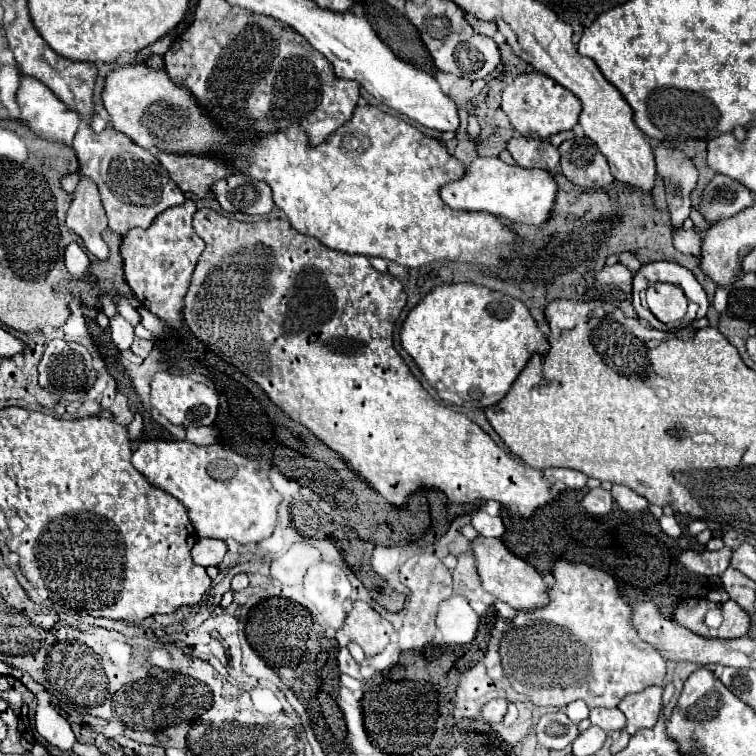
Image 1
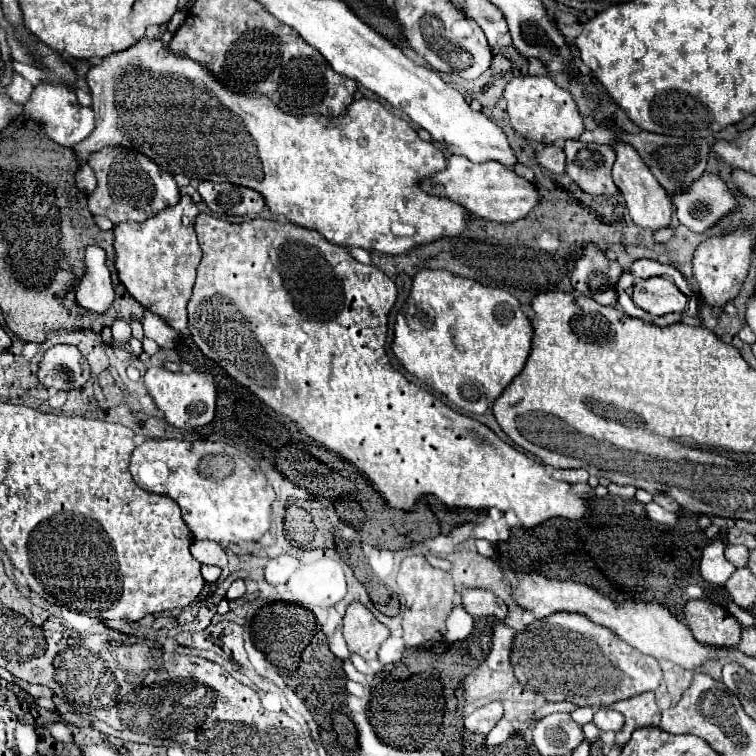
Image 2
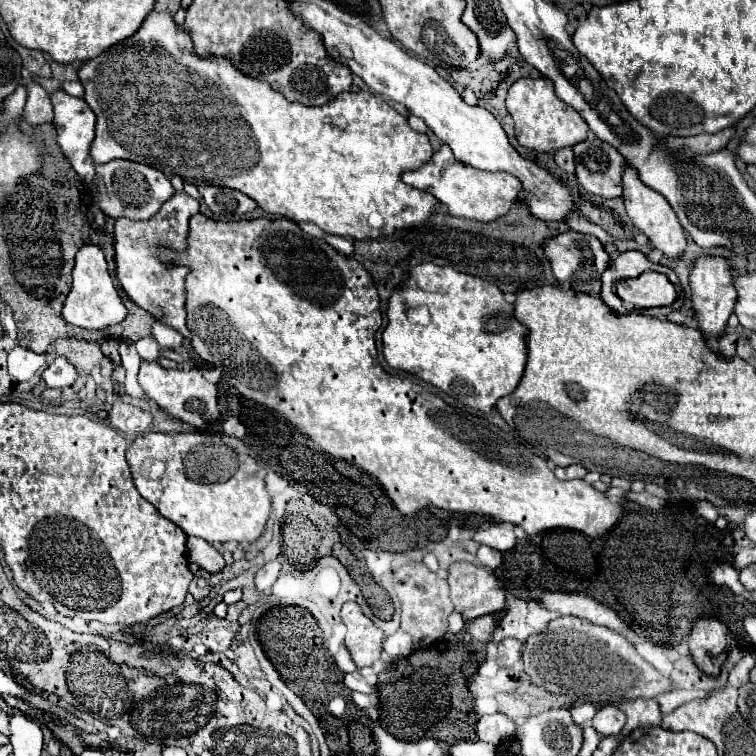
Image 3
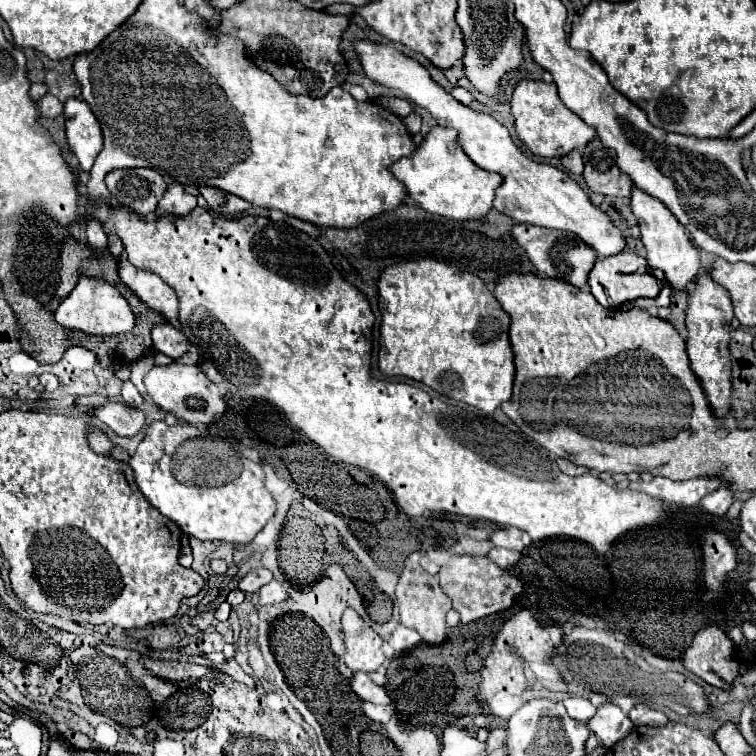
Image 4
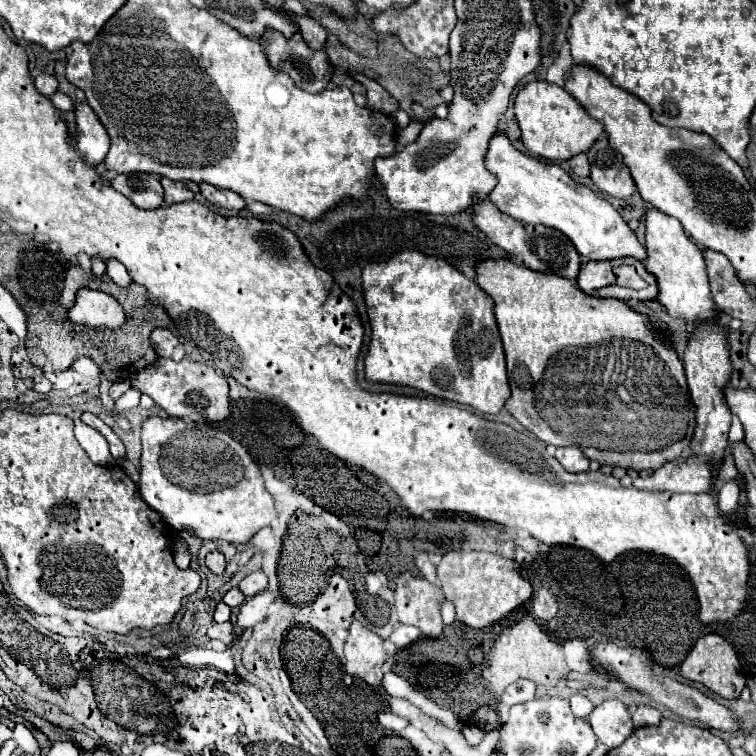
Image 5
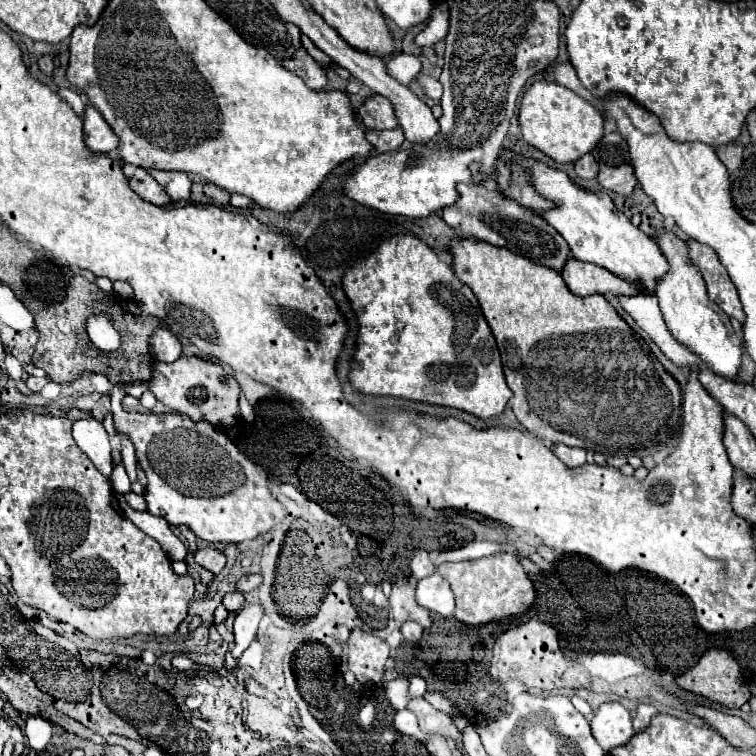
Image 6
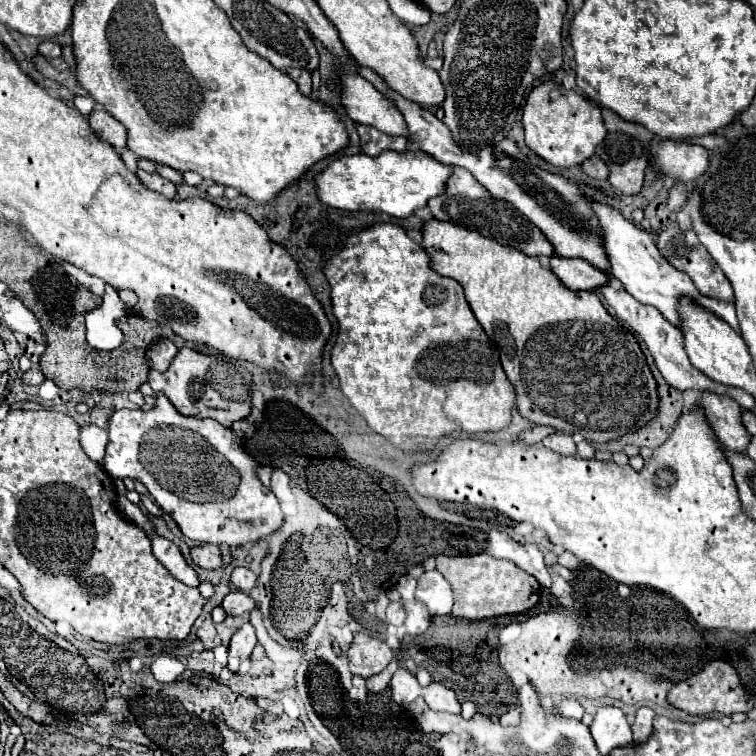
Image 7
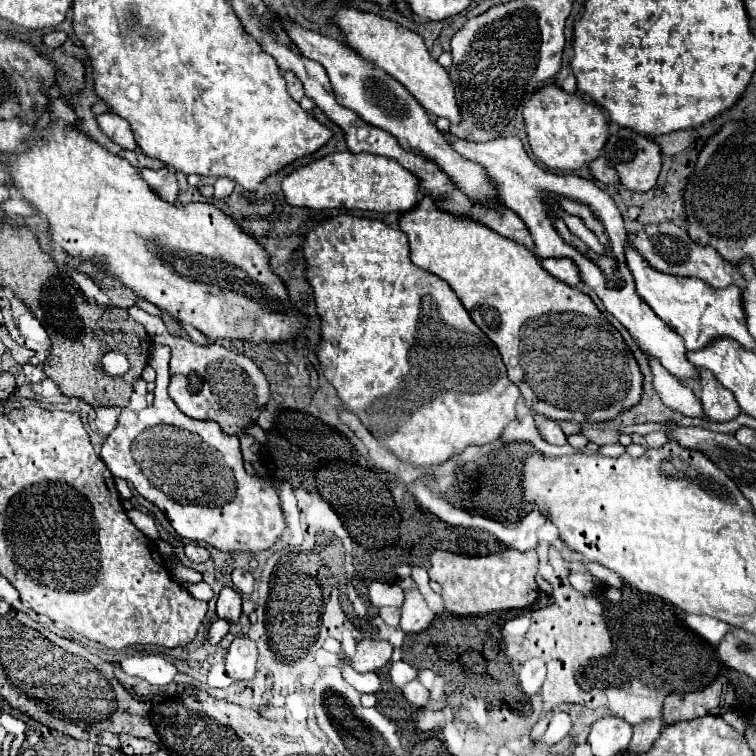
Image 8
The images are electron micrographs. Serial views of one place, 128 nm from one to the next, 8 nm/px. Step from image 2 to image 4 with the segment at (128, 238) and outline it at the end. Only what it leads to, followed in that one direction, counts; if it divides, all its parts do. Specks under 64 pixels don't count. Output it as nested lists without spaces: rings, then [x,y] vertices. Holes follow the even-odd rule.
[[[172,182],[168,184],[168,190],[164,194],[164,198],[158,204],[156,216],[164,216],[164,214],[172,214],[172,216],[186,216],[192,212],[192,208],[196,206],[196,196],[184,192],[184,186],[180,182]],[[122,252],[118,260],[118,274],[120,280],[144,302],[148,308],[160,312],[168,322],[178,322],[178,298],[176,292],[160,280],[150,270],[134,268],[134,264],[126,262],[126,252]]]

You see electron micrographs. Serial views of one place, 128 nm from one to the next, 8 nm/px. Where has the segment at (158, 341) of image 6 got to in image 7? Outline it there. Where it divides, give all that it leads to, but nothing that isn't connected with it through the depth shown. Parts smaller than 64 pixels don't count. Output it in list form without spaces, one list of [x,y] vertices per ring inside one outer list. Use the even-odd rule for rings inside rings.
[[[162,338],[160,342],[156,342],[152,348],[150,348],[150,362],[154,368],[158,368],[160,372],[172,362],[172,358],[178,354],[178,348],[168,340],[168,338]]]

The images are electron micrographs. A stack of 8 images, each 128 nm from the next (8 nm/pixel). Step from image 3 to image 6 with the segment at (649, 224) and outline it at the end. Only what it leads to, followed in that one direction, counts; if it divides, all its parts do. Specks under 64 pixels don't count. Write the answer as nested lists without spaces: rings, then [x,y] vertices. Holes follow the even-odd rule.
[[[658,228],[654,240],[670,264],[666,276],[658,278],[658,286],[654,290],[668,330],[680,344],[690,346],[696,352],[696,356],[700,356],[712,368],[714,374],[738,380],[740,356],[742,356],[740,338],[736,336],[730,318],[714,302],[710,302],[702,274],[698,272],[698,268],[694,268],[688,256],[686,240],[678,238],[668,228]]]

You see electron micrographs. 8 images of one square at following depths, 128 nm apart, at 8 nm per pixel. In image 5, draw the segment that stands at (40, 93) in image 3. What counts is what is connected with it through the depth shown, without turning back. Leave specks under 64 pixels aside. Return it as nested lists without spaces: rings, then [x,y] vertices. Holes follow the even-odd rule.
[[[56,92],[56,94],[50,98],[50,102],[54,104],[56,110],[62,110],[62,112],[68,112],[68,110],[74,108],[74,102],[72,102],[66,94],[60,94],[60,92]]]

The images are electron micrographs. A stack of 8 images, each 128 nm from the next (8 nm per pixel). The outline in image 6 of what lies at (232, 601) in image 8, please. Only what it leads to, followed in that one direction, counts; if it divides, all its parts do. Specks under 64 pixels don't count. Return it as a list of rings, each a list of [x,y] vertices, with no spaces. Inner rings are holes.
[[[232,592],[232,594],[226,594],[222,604],[228,608],[228,612],[238,612],[242,606],[244,606],[244,594],[242,592]]]

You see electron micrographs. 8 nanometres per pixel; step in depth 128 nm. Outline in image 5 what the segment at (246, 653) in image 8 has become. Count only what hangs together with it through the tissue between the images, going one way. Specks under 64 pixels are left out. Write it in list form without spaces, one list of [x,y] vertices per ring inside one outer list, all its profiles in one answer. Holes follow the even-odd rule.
[[[264,590],[262,594],[258,596],[252,596],[248,598],[242,606],[240,606],[240,612],[238,612],[238,626],[240,628],[252,628],[254,624],[262,622],[266,618],[266,612],[268,612],[268,606],[274,602],[276,594],[270,592],[270,590]]]

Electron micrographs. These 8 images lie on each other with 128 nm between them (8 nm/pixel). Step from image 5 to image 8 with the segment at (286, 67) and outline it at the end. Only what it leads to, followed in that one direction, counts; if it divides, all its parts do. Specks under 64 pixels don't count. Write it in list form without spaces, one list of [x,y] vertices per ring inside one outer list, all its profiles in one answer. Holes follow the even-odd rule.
[[[286,72],[286,74],[284,74],[284,78],[286,78],[286,82],[288,82],[288,94],[290,94],[296,102],[300,102],[300,100],[302,100],[302,96],[304,96],[302,82],[298,80],[298,76],[294,76],[294,72]]]

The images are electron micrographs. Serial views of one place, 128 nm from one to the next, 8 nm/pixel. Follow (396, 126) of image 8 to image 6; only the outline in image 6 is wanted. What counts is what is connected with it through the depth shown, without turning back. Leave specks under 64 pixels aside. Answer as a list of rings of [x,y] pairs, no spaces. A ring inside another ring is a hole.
[[[374,94],[366,98],[366,102],[358,110],[362,122],[366,128],[372,130],[390,130],[398,126],[398,118],[394,114],[394,106],[390,106],[390,100]]]

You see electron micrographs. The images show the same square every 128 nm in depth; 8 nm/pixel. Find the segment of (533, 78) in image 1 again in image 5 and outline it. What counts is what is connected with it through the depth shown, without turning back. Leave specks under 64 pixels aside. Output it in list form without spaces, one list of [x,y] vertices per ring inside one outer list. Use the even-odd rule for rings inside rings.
[[[528,82],[520,88],[514,100],[514,114],[522,130],[522,142],[532,156],[568,160],[580,152],[588,152],[604,134],[604,126],[598,120],[590,118],[586,110],[582,110],[582,106],[564,92],[564,88],[550,82]]]

